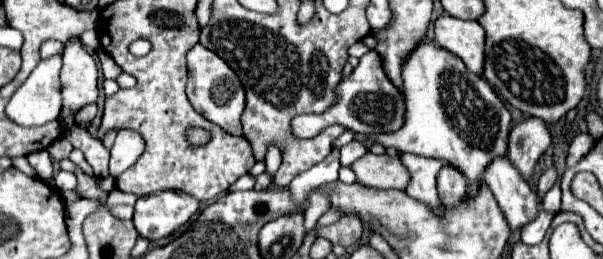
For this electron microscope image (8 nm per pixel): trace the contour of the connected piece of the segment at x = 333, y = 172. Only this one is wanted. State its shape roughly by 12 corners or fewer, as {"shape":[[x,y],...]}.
{"shape":[[339,150],[295,176],[289,186],[301,202],[317,186],[338,180]]}

